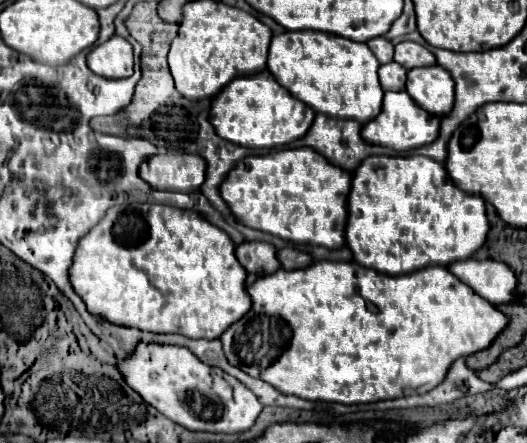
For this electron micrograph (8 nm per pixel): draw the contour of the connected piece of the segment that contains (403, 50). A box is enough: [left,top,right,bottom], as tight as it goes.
[394,42,436,70]

